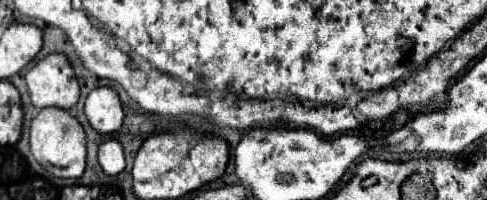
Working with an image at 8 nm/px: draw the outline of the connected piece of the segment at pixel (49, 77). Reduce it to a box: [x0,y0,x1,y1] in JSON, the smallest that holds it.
[26,53,80,109]

